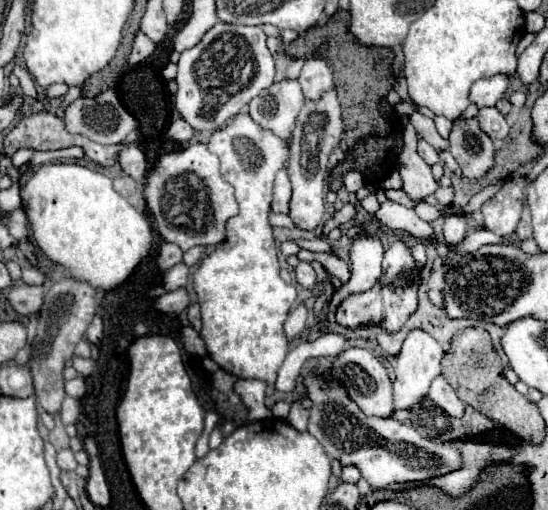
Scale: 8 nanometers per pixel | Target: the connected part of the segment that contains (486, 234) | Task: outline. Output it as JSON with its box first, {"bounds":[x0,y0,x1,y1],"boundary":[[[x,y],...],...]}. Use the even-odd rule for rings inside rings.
{"bounds":[448,229,504,262],"boundary":[[[486,229],[468,233],[456,250],[449,252],[448,260],[453,262],[457,259],[457,256],[462,256],[465,253],[472,253],[484,245],[502,243],[503,240],[504,238],[502,236],[498,236]]]}

